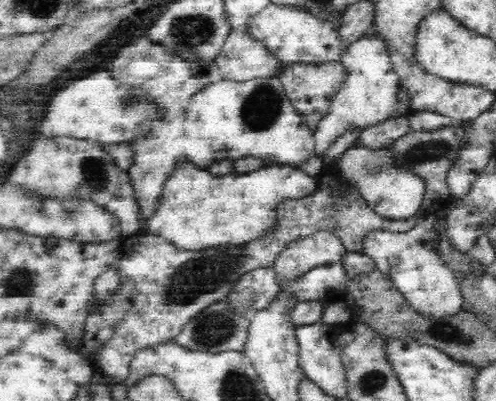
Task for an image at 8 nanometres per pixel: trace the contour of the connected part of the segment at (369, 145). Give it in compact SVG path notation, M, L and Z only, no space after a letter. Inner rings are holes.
M408 118L388 119L388 121L379 122L376 127L358 132L353 145L370 151L386 150L396 137L404 135L406 131L410 131Z

